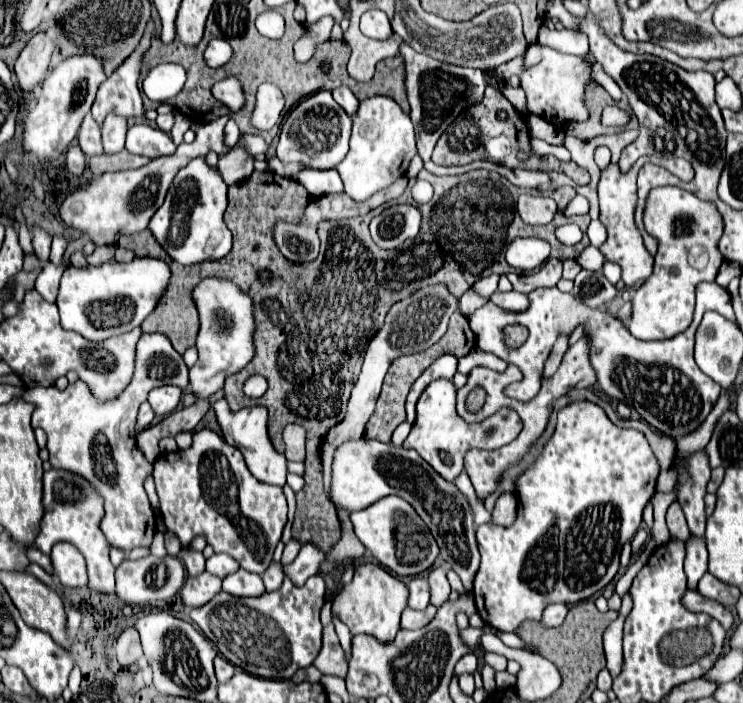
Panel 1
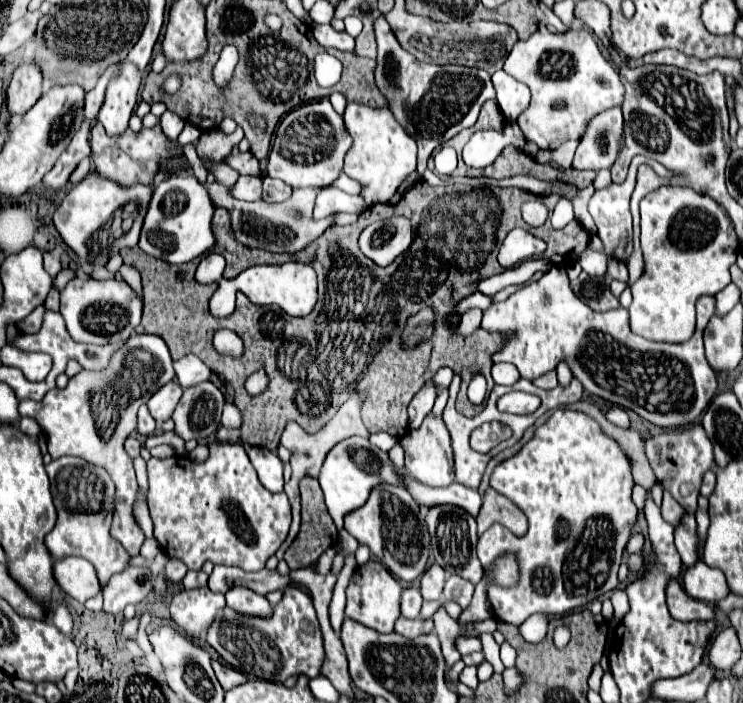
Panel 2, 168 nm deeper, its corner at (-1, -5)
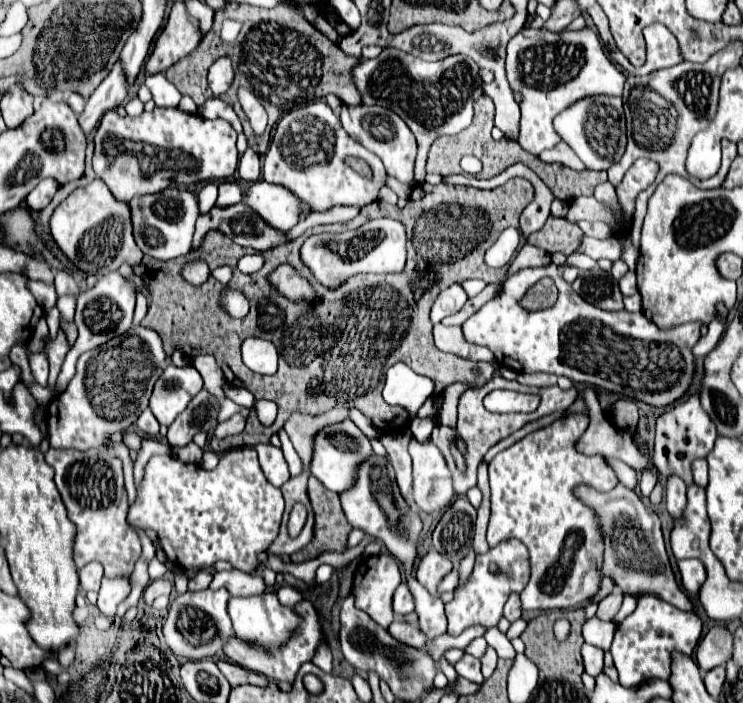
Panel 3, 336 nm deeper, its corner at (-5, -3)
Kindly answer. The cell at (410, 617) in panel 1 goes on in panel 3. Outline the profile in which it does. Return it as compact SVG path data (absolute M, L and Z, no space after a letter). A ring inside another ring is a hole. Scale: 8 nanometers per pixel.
M394 619L392 621L392 625L388 627L388 631L398 639L398 641L402 641L402 643L406 643L406 645L412 645L412 647L424 647L426 645L426 635L420 631L420 627L418 625L410 625L408 621L404 621L404 619Z

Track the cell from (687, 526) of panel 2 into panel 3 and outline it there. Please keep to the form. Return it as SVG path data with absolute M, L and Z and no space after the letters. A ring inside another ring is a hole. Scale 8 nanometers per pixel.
M668 477L666 483L666 505L672 519L680 521L686 511L686 485L678 477Z

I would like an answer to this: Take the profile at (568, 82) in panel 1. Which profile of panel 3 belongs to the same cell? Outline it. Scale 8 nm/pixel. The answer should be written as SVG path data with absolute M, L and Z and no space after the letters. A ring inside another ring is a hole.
M528 27L508 43L506 51L508 83L514 91L520 91L524 95L524 101L520 103L522 117L518 143L532 155L540 155L544 149L552 149L562 141L558 139L552 121L558 113L570 107L570 103L598 95L622 97L626 77L604 55L602 43L590 27L584 27L580 31L564 29L560 33Z

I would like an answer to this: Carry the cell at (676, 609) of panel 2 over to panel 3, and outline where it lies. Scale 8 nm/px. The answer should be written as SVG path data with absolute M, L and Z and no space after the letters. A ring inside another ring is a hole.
M618 485L610 493L596 493L590 487L578 487L578 497L596 509L602 521L602 531L606 539L606 553L604 553L604 575L612 577L616 585L628 595L642 595L652 593L660 595L680 611L692 611L692 603L684 591L680 591L674 573L670 569L670 561L664 549L664 539L660 531L660 519L652 507L648 507L638 493Z

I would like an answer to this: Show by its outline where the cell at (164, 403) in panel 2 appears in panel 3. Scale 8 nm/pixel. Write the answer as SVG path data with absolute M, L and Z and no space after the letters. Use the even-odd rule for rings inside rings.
M168 365L162 373L162 379L154 385L150 397L150 409L158 423L170 425L180 411L186 409L190 399L202 389L202 377L192 367L176 367Z

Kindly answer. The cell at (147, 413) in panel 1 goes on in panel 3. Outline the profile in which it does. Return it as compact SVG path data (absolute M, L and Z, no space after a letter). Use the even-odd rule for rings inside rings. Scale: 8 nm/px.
M150 409L142 411L142 415L138 417L136 425L138 425L138 429L140 429L142 433L146 433L146 435L150 435L150 437L158 435L158 427L160 427L160 425L158 425L158 421L156 421L156 417L152 415Z

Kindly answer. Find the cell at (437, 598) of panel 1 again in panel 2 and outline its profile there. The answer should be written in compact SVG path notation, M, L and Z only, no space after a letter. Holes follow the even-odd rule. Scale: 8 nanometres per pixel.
M430 565L422 579L420 579L420 593L426 601L434 601L434 599L440 599L442 595L442 589L444 589L444 581L446 581L446 575L444 575L444 569L440 565Z

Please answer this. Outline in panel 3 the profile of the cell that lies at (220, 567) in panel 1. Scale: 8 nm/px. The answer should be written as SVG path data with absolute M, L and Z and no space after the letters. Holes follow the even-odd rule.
M230 569L214 573L210 587L212 589L226 587L232 597L246 597L246 595L260 595L262 591L266 591L266 581L258 573L244 573L238 569Z

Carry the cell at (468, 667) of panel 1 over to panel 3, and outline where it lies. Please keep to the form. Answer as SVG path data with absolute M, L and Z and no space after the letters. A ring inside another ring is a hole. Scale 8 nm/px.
M478 637L478 639L474 639L474 641L472 641L464 651L466 651L468 655L476 657L476 659L482 659L484 653L486 653L486 649L488 649L488 643L484 641L484 637Z

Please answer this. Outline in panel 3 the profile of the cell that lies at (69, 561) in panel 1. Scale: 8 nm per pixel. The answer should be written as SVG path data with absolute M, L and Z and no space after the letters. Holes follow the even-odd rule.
M88 563L86 567L78 569L80 587L84 591L98 591L100 579L102 579L102 565L100 563Z

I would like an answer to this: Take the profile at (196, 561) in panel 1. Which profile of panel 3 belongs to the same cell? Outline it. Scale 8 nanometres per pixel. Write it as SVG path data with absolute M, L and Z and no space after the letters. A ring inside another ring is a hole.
M198 571L198 573L190 579L188 589L190 589L190 591L206 589L206 587L210 587L210 581L212 581L212 573L208 573L208 571Z

